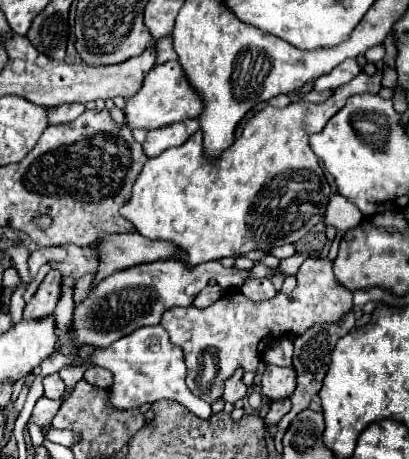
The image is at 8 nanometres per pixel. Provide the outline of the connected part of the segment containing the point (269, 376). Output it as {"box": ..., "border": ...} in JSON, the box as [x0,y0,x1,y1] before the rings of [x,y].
{"box":[262,364,296,400],"border":[[[274,364],[266,366],[266,372],[262,376],[262,394],[266,398],[284,400],[294,394],[296,388],[296,374],[292,368],[280,368]]]}

